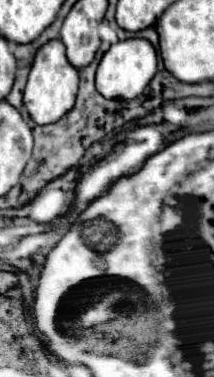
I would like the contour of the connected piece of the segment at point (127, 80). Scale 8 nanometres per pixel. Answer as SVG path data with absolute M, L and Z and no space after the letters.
M127 38L127 40L119 40L103 54L97 66L95 84L105 98L131 100L145 90L145 86L151 82L155 72L157 72L157 52L151 46L151 42L143 38Z

